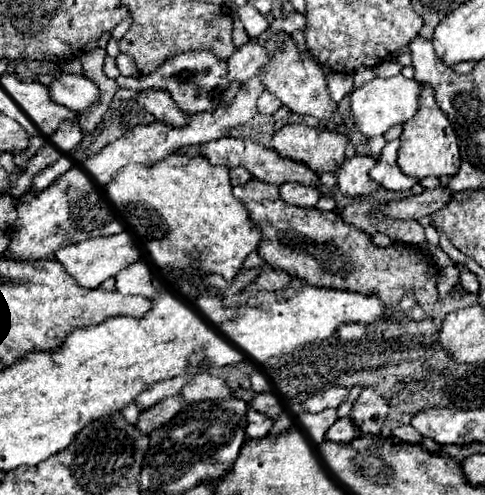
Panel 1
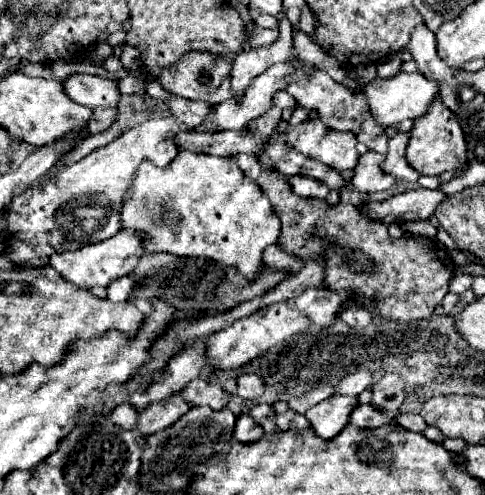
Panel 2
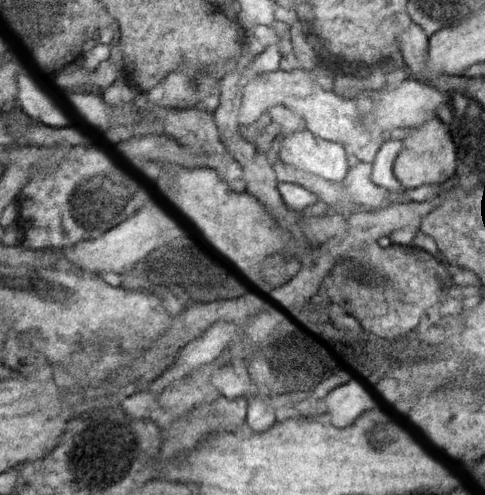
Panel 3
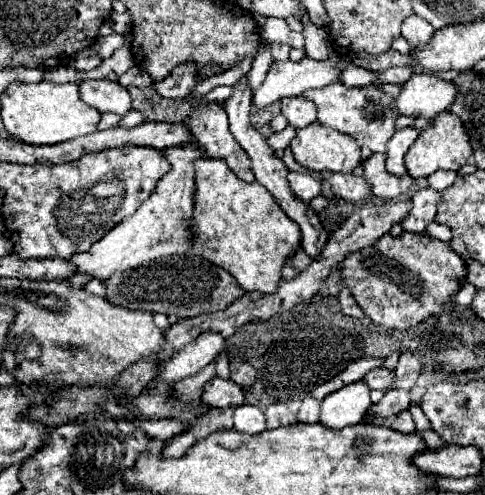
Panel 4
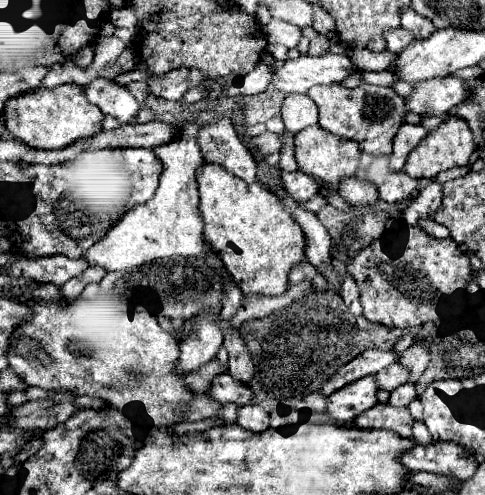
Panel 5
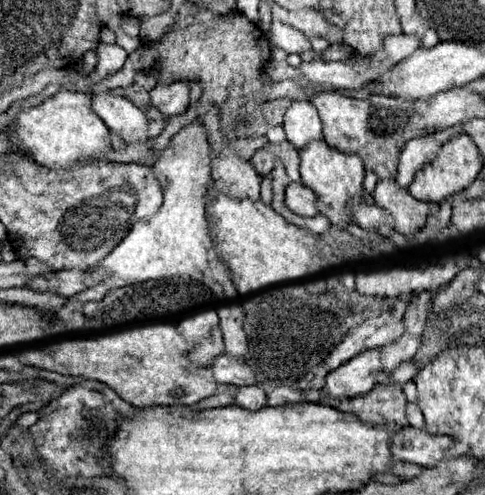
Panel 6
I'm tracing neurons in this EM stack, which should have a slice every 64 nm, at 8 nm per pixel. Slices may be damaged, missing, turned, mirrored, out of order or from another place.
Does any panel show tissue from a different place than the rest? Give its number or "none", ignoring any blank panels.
none

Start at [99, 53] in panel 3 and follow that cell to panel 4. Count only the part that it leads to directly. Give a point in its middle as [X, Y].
[107, 45]

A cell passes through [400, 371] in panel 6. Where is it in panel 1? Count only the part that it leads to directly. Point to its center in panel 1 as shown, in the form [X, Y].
[343, 431]

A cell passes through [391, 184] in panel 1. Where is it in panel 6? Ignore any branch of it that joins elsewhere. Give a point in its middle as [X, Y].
[420, 151]

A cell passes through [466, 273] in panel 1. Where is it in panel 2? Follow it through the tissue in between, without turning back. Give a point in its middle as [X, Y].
[481, 285]

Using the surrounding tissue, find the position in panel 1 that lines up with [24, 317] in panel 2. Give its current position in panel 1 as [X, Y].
[31, 312]

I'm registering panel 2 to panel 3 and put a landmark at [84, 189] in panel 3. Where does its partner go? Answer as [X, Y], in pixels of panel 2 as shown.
[67, 205]

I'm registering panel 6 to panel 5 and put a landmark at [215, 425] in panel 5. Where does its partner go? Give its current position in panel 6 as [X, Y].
[210, 406]

